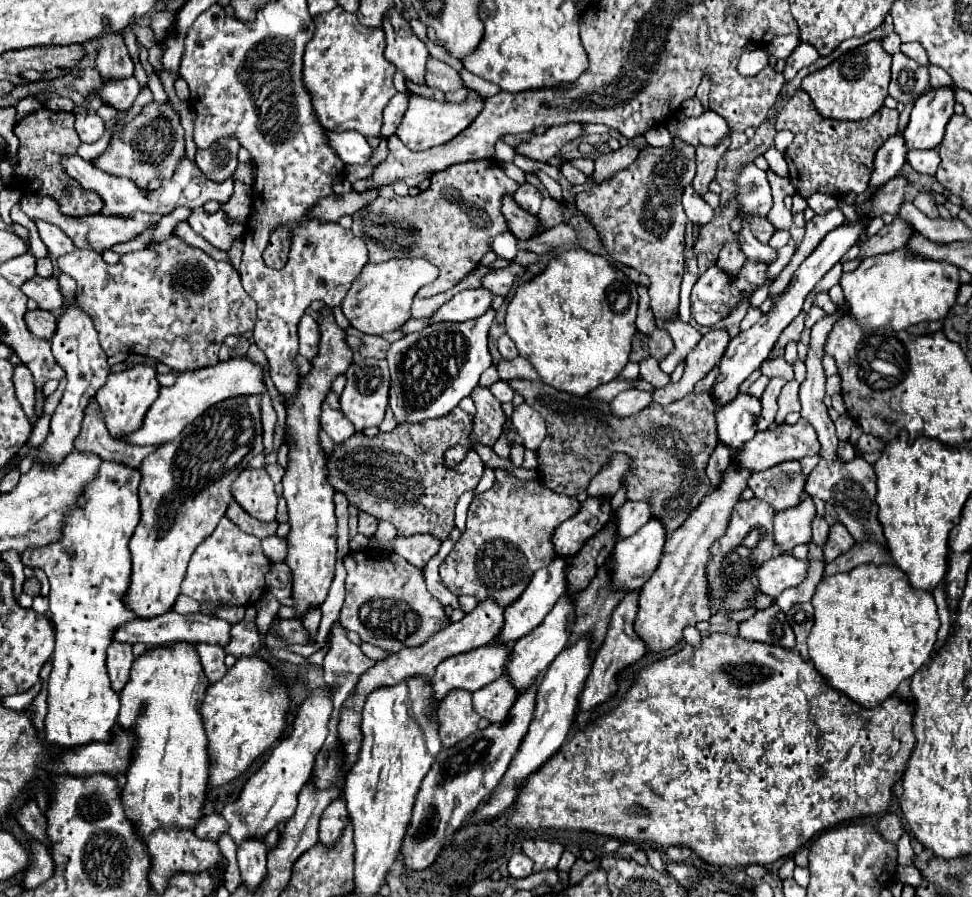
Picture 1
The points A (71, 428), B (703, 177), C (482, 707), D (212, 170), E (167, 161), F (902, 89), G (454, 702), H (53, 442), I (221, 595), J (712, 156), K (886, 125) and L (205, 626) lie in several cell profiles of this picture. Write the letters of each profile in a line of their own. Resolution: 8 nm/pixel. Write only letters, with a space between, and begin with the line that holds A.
A H
B J
C
D
E
F
G
I
K
L

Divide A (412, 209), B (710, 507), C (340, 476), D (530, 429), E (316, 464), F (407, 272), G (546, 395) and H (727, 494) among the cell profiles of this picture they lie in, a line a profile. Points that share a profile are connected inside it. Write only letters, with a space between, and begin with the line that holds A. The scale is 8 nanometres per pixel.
A
B H
C
D
E
F
G

